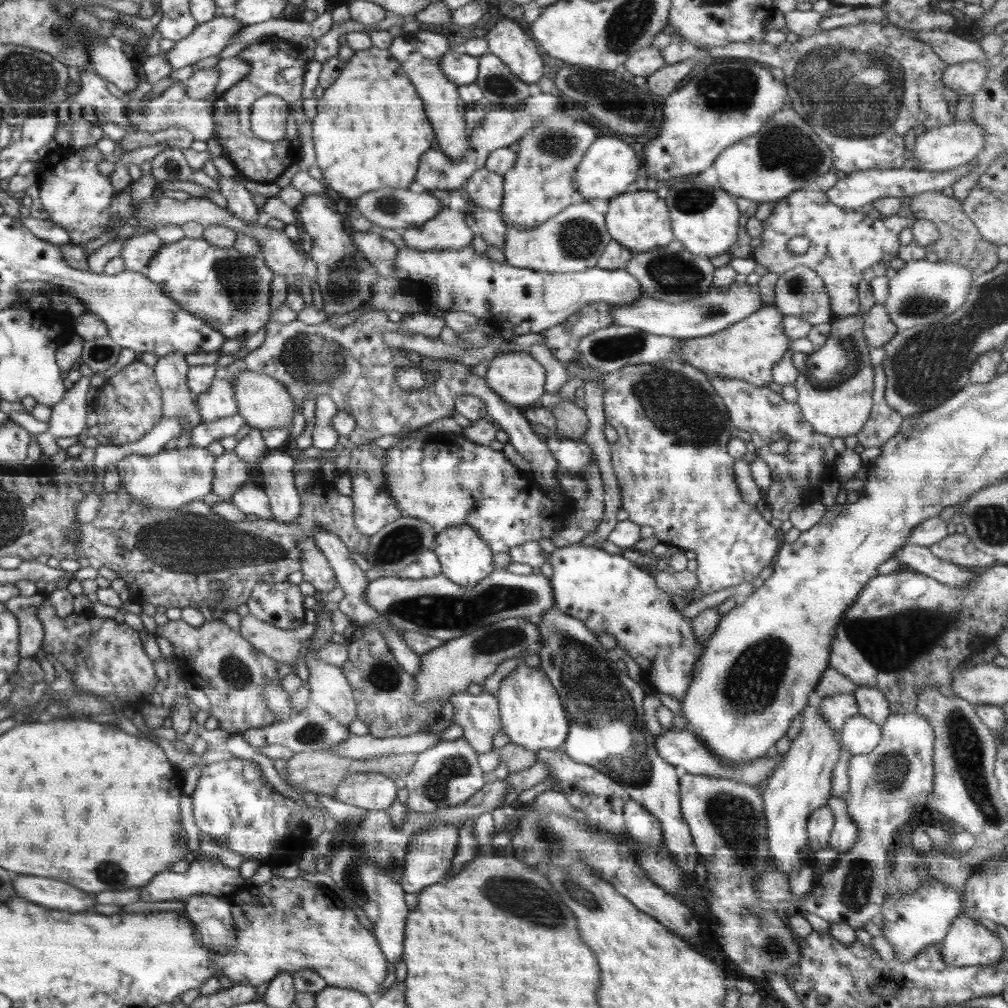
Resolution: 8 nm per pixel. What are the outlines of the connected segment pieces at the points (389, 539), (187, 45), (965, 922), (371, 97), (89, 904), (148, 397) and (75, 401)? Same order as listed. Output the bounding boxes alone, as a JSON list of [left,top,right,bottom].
[[364,516,437,581],[166,12,245,69],[941,913,1007,966],[312,45,435,202],[14,876,96,912],[93,360,162,444],[44,376,90,442]]

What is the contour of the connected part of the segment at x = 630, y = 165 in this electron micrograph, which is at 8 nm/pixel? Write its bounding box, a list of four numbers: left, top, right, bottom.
[575,136,642,201]

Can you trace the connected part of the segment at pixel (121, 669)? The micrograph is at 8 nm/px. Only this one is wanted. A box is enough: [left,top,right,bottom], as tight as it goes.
[38,595,157,704]

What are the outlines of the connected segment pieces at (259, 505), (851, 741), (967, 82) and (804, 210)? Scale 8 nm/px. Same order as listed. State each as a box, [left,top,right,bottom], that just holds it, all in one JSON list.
[[232,482,272,519],[841,714,883,755],[942,62,988,96],[753,187,916,318]]

